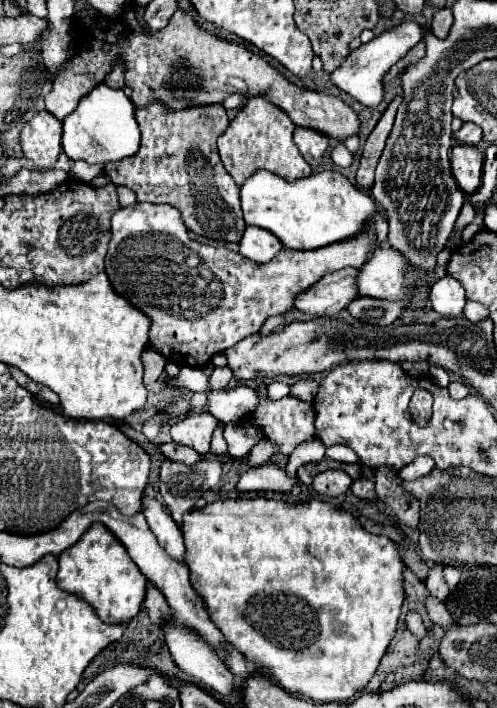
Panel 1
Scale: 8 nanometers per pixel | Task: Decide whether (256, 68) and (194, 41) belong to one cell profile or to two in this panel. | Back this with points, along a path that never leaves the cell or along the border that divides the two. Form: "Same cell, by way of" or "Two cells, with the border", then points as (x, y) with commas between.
Same cell, by way of (216, 53)

